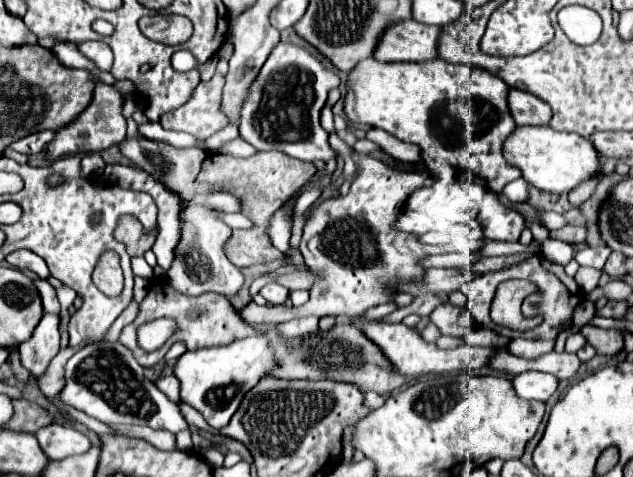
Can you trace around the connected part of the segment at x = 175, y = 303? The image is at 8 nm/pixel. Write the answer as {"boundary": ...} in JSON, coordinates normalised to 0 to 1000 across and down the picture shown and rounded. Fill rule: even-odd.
{"boundary":[[[242,581],[239,593],[235,593],[235,610],[232,610],[232,623],[226,627],[226,635],[220,639],[220,660],[210,677],[197,681],[194,694],[191,694],[191,706],[188,715],[194,723],[201,723],[213,753],[226,765],[226,769],[242,769],[248,765],[261,740],[270,732],[270,723],[276,715],[292,715],[295,719],[295,732],[305,736],[305,732],[318,732],[327,727],[340,727],[346,723],[359,723],[359,719],[368,719],[368,711],[381,711],[387,702],[400,702],[403,690],[387,677],[378,656],[365,644],[362,627],[352,623],[352,618],[340,618],[340,614],[321,614],[321,618],[311,618],[311,623],[302,623],[302,618],[289,618],[289,614],[276,614],[276,606],[270,606],[264,581]],[[251,665],[264,665],[264,669],[273,669],[280,690],[276,698],[261,715],[261,723],[248,736],[226,736],[220,723],[216,723],[216,690],[232,677],[232,673],[245,673]]]}

